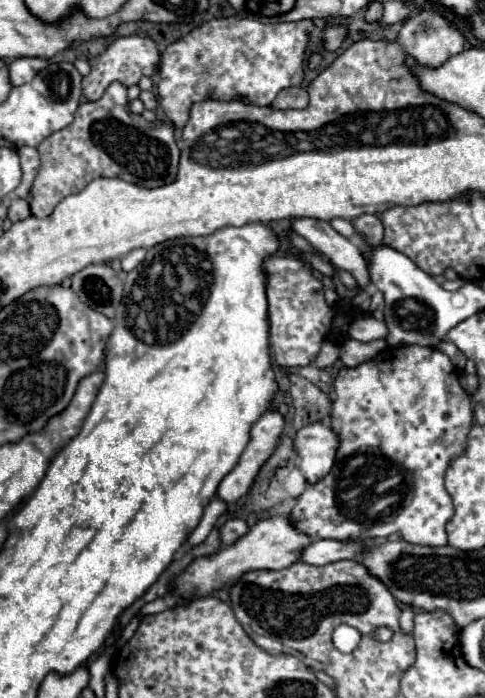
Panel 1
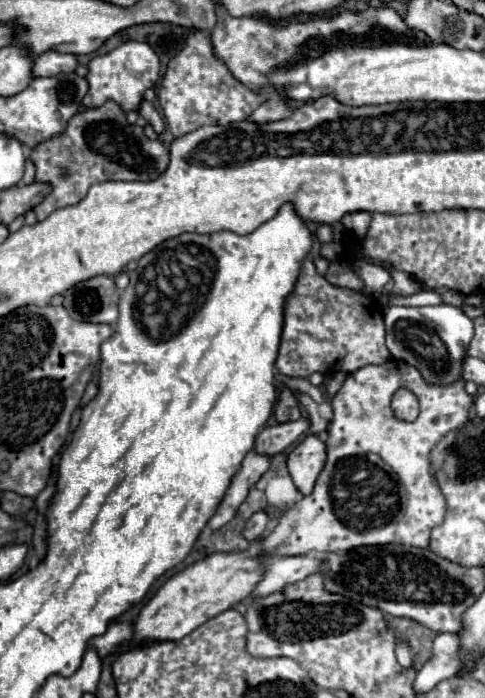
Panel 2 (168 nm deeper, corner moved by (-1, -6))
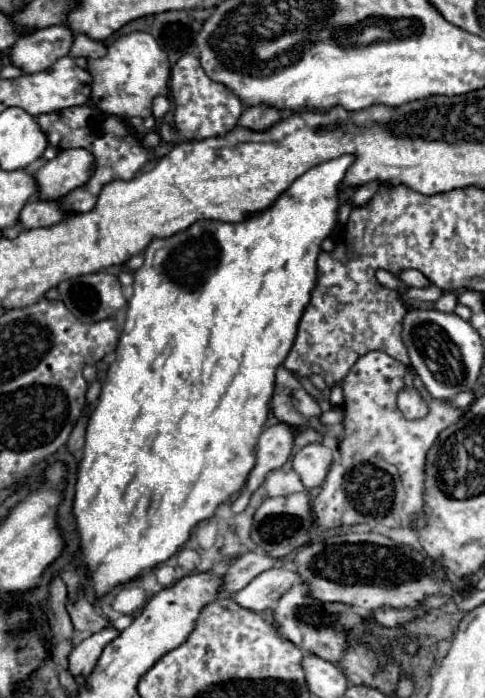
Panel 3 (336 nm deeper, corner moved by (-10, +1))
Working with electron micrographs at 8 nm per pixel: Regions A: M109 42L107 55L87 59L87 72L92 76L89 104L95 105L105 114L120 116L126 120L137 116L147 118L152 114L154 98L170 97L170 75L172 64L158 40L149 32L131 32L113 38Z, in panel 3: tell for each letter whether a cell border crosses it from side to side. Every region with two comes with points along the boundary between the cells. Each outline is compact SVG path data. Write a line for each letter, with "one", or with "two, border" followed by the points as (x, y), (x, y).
A: one

